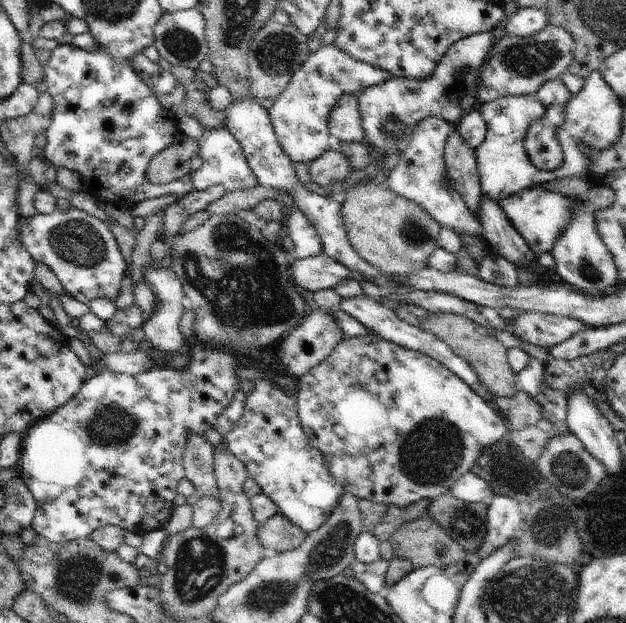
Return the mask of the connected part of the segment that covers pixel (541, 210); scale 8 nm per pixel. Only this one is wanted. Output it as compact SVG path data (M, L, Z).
M538 187L518 192L505 200L498 201L499 206L505 212L507 220L513 228L525 239L531 248L531 252L539 257L543 252L551 252L555 246L555 240L561 236L563 228L567 228L571 220L571 210L575 208L575 202L571 197Z

